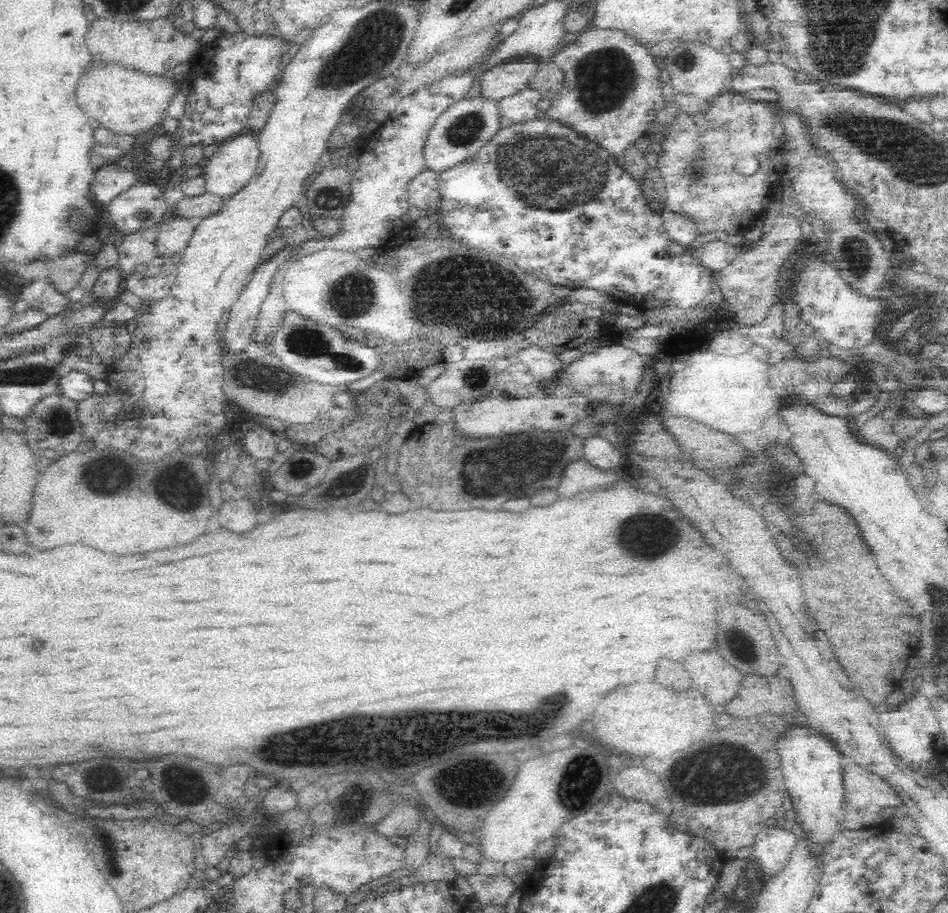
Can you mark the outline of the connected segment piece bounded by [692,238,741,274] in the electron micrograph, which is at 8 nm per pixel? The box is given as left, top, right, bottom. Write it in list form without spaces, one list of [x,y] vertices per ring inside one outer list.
[[[718,238],[714,242],[705,242],[692,254],[701,262],[702,266],[717,274],[720,270],[726,269],[740,251],[741,245],[732,245]]]

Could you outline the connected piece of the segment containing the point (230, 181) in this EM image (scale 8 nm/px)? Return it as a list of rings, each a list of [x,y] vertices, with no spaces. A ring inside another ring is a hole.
[[[245,131],[219,144],[210,152],[207,165],[201,170],[205,189],[222,198],[232,198],[256,174],[260,162],[260,148],[254,132]]]

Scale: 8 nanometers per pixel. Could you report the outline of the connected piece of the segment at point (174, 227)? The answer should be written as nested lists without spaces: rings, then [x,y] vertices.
[[[176,217],[170,223],[162,223],[157,239],[156,250],[160,257],[177,259],[191,241],[197,220]]]

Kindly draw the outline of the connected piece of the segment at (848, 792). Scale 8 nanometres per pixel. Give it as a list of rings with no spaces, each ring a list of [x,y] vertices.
[[[845,762],[843,767],[843,789],[845,795],[843,818],[841,819],[842,829],[864,829],[865,827],[885,823],[890,818],[883,814],[883,809],[896,810],[896,808],[901,808],[905,812],[903,802],[899,799],[895,790],[890,788],[890,785],[881,776],[866,767],[852,762]]]

